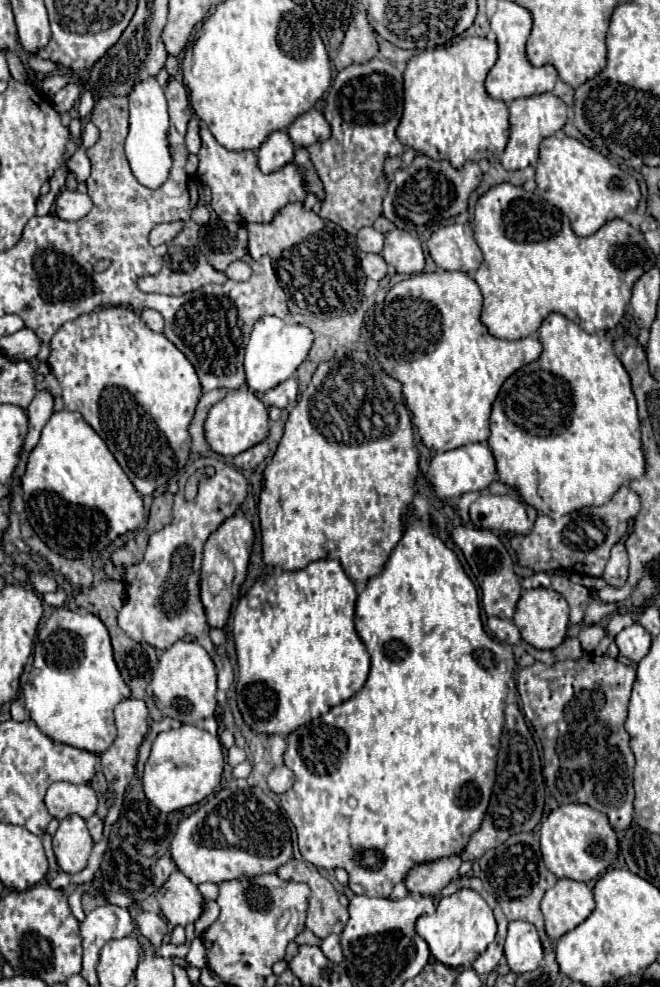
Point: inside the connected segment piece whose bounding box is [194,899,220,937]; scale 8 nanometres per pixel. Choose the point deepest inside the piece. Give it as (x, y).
(211, 909)

